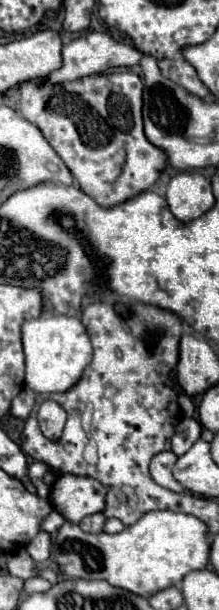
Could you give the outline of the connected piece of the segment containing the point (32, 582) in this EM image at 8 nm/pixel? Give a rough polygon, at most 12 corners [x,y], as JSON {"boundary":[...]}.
{"boundary":[[39,576],[25,580],[27,594],[45,592],[51,588]]}

